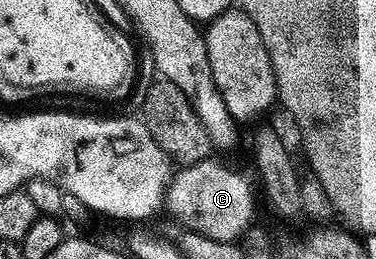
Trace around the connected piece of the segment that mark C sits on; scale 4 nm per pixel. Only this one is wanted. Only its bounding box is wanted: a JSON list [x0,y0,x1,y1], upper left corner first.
[167,156,254,243]

